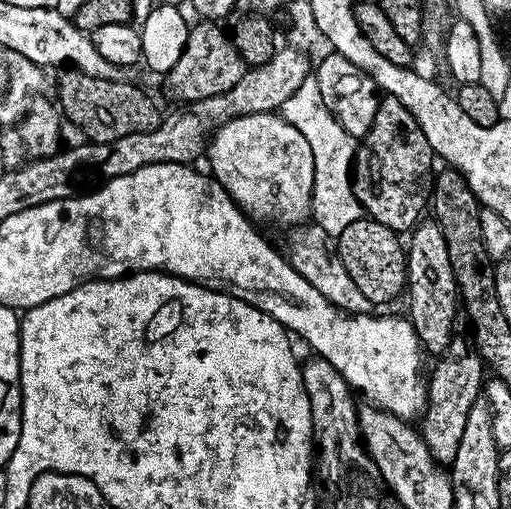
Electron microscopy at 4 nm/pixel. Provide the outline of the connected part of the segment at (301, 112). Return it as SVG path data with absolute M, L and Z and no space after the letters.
M307 81L300 85L300 89L296 89L296 93L292 93L292 97L288 97L284 108L284 118L288 122L294 123L296 129L300 129L304 133L308 145L312 145L312 161L316 165L316 178L314 181L314 200L310 202L310 210L313 218L320 225L320 229L324 229L324 233L336 237L347 228L351 220L359 218L362 208L360 201L353 194L352 168L355 156L352 154L352 147L350 151L352 137L345 131L344 125L340 125L340 121L336 121L336 117L328 109L328 105L324 105L324 97L318 96L318 84L314 81Z

